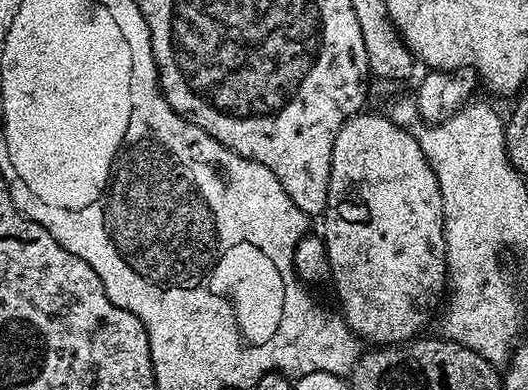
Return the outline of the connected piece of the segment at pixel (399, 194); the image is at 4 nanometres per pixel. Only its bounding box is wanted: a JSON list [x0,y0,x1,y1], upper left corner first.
[324,113,448,345]

